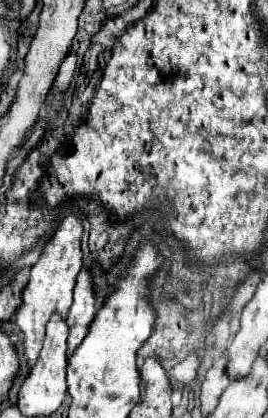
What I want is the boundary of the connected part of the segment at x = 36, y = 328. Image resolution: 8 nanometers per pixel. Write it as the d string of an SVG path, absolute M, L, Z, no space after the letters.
M68 214L58 228L54 230L52 238L44 246L38 262L30 270L30 278L22 290L22 302L20 310L16 312L16 324L24 332L24 350L28 364L32 366L36 362L36 356L40 352L46 322L54 312L66 316L68 306L72 304L72 290L76 284L76 276L82 270L82 250L80 250L80 238L82 238L82 222L76 214Z

